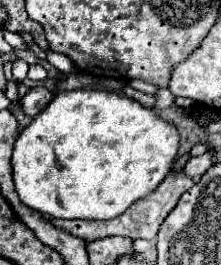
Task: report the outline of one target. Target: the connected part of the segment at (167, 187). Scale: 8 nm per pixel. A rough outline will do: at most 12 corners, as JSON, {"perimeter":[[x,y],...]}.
{"perimeter":[[169,173],[157,191],[115,219],[61,221],[77,237],[155,241],[177,199],[193,187]]}

